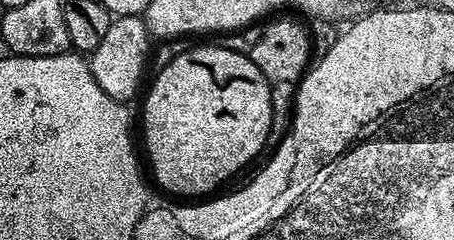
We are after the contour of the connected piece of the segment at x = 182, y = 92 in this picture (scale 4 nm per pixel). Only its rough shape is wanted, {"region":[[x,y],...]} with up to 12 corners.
{"region":[[188,48],[145,96],[173,196],[216,193],[269,144],[267,78]]}

